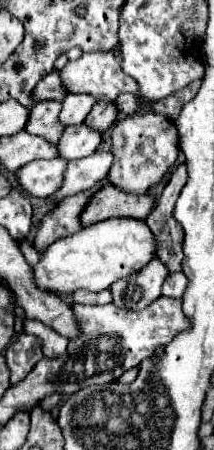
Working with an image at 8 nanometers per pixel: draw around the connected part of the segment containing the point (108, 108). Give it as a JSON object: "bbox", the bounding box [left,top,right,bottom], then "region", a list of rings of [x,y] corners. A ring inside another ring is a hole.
{"bbox":[85,100,117,130],"region":[[[97,100],[91,108],[91,112],[87,114],[85,122],[97,130],[109,130],[117,120],[117,108],[115,104],[109,104],[107,100]]]}

